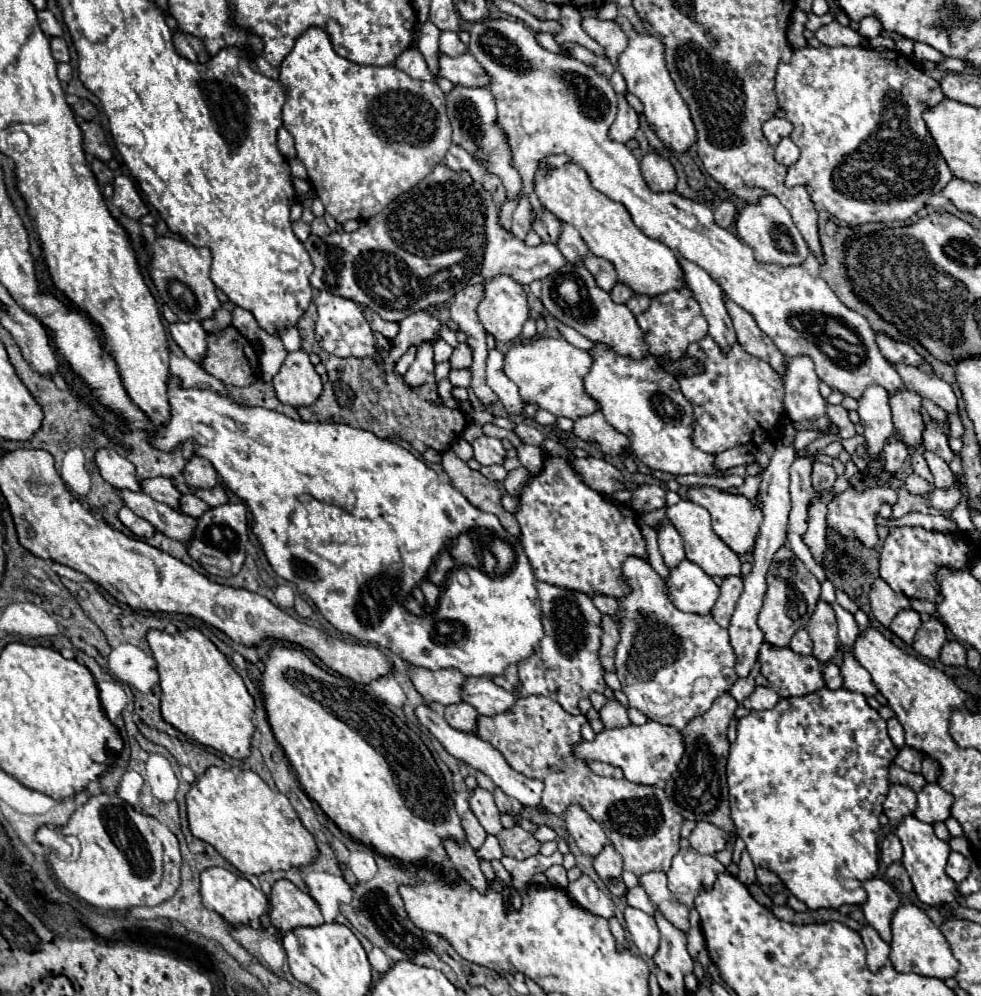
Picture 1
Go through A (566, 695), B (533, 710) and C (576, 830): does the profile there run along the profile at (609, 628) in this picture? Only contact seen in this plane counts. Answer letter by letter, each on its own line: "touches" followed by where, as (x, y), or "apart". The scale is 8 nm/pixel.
A: touches (599, 643)
B: apart
C: apart

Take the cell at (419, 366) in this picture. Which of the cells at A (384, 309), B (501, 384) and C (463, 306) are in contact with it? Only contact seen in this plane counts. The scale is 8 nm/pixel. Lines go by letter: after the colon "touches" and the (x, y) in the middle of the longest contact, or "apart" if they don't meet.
A: apart
B: apart
C: apart

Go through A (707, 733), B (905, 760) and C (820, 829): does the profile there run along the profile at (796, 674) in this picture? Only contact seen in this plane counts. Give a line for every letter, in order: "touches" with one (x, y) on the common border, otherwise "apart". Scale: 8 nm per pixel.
A: apart
B: apart
C: touches (804, 695)

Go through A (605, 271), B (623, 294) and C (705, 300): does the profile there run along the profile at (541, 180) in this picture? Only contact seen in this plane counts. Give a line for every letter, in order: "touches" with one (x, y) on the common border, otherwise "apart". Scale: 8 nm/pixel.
A: touches (606, 260)
B: touches (628, 286)
C: touches (681, 270)

